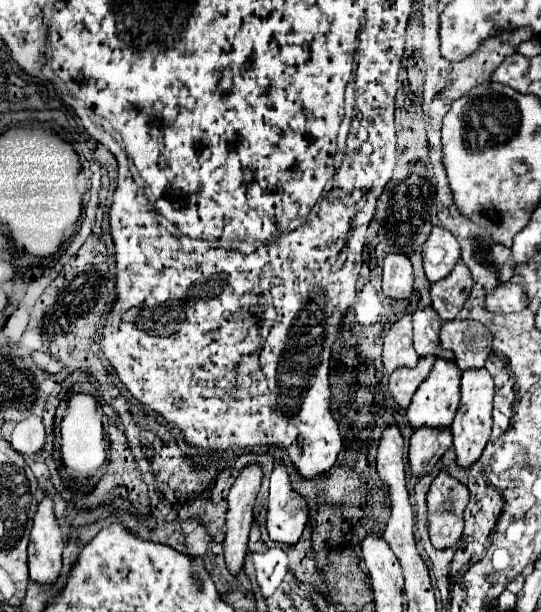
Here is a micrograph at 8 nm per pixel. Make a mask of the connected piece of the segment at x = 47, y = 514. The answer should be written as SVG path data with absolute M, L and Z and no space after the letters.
M43 495L37 507L29 541L29 579L39 585L53 585L61 575L63 539L53 515L51 495Z

